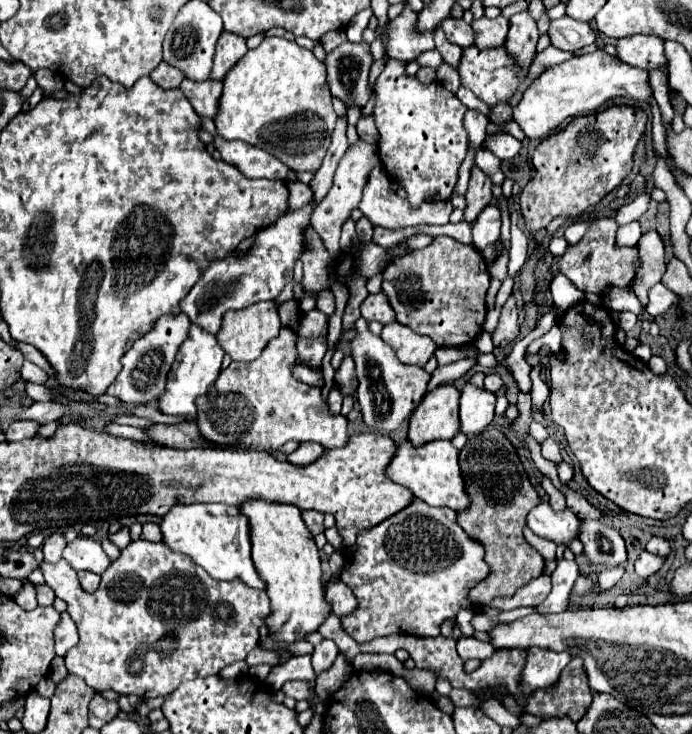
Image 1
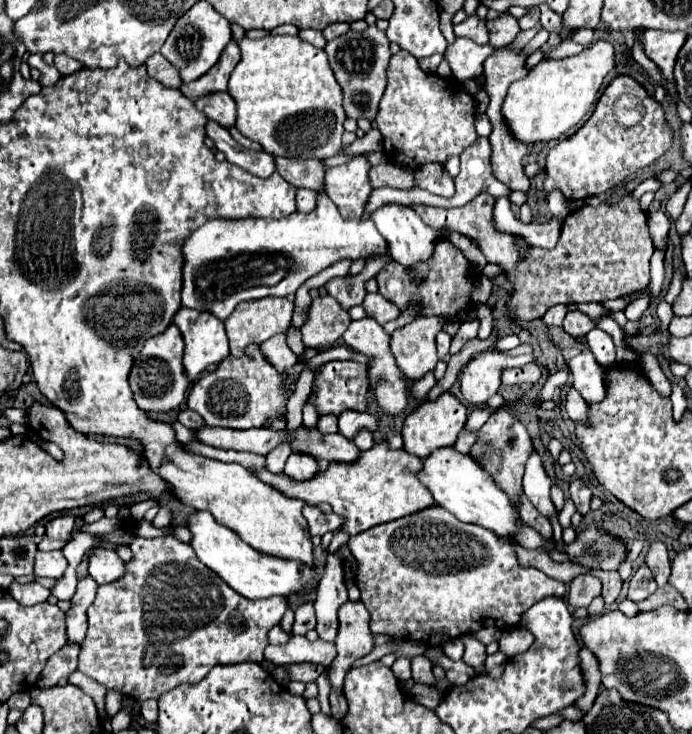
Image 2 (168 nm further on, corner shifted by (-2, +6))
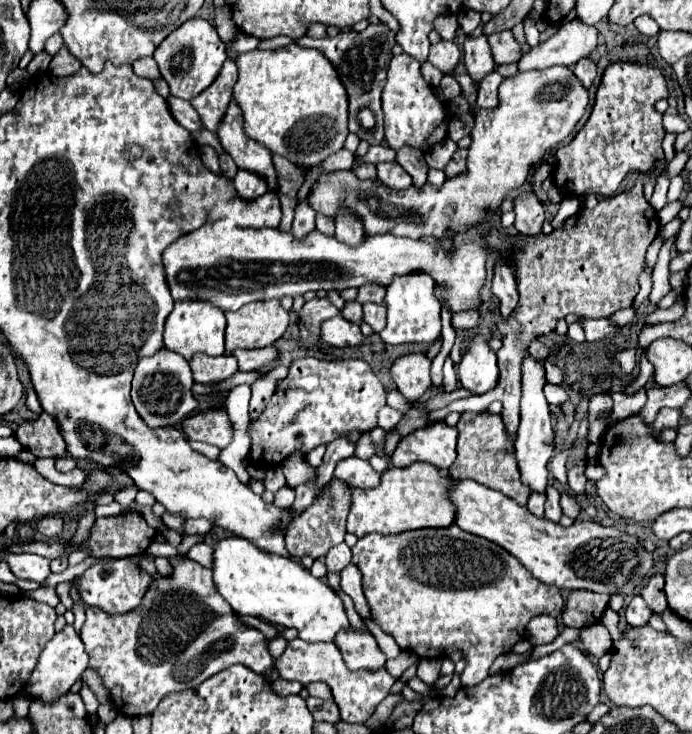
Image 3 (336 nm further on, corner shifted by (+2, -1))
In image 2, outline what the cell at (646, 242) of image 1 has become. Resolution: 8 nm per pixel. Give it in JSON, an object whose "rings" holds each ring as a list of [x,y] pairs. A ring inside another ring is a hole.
{"rings":[[[655,211],[649,213],[649,233],[653,239],[653,245],[657,249],[665,249],[667,247],[667,233],[669,233],[669,217],[663,211]]]}

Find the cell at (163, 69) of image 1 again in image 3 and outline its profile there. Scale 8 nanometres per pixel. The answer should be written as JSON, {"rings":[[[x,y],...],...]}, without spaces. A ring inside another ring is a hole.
{"rings":[[[153,56],[139,58],[139,60],[135,60],[131,66],[133,66],[133,72],[135,72],[137,76],[141,76],[141,78],[153,80],[153,78],[159,78],[159,76],[161,76],[161,74],[157,72],[157,64],[155,64]]]}

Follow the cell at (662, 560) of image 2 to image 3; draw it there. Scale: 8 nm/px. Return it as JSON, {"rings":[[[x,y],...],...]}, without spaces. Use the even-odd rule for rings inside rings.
{"rings":[[[655,574],[651,576],[649,584],[641,590],[641,598],[645,600],[647,608],[653,612],[653,614],[663,614],[667,610],[667,600],[665,600],[665,592],[663,592],[663,576],[661,574]]]}

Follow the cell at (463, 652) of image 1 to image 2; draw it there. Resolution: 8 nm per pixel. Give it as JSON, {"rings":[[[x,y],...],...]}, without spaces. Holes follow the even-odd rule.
{"rings":[[[451,639],[451,641],[447,641],[447,643],[445,643],[443,651],[445,651],[445,655],[447,655],[449,659],[457,661],[457,659],[461,659],[461,657],[463,657],[463,643],[461,643],[459,639]]]}

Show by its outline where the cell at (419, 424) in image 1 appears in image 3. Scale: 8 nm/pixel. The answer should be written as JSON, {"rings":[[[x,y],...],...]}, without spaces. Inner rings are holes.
{"rings":[[[443,422],[429,424],[399,442],[391,464],[395,468],[407,468],[413,462],[429,462],[447,470],[457,458],[455,442],[457,428],[445,426]]]}

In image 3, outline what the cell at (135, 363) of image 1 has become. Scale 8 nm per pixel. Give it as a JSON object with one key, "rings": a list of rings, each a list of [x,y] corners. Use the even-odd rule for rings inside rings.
{"rings":[[[163,348],[155,356],[139,360],[133,376],[131,398],[137,414],[149,428],[175,426],[181,424],[199,404],[191,392],[191,386],[193,376],[187,360],[183,356],[177,356],[177,352],[169,352],[167,348]]]}

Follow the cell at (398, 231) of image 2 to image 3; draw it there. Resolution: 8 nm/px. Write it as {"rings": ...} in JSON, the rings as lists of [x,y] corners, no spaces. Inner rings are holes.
{"rings":[[[397,276],[387,288],[387,326],[381,338],[387,344],[431,344],[441,336],[441,304],[433,300],[433,282],[429,276]]]}

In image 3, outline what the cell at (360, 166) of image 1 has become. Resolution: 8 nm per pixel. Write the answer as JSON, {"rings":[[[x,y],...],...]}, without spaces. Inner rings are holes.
{"rings":[[[339,214],[335,218],[335,226],[337,226],[337,232],[335,232],[337,240],[341,240],[349,246],[359,246],[363,242],[363,226],[357,218],[347,216],[347,214]]]}

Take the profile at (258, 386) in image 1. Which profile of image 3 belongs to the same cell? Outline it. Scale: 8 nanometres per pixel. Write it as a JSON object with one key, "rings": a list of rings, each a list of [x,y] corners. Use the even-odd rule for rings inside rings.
{"rings":[[[193,356],[189,360],[193,370],[193,380],[199,384],[213,384],[221,382],[237,372],[237,360],[233,356]]]}

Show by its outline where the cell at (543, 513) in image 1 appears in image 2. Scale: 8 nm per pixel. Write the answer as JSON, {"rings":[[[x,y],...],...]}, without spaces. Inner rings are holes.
{"rings":[[[533,451],[529,461],[527,461],[527,467],[525,467],[523,491],[525,491],[527,499],[535,505],[535,509],[547,519],[557,513],[555,505],[549,497],[549,489],[551,489],[551,479],[547,477],[547,473],[541,465],[541,455]]]}

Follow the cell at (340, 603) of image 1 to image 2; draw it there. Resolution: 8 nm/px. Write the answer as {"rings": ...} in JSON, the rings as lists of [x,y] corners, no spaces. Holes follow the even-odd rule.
{"rings":[[[347,599],[339,609],[339,635],[335,641],[337,657],[327,667],[331,687],[341,689],[353,661],[365,657],[373,649],[373,635],[369,631],[369,611],[363,601]]]}

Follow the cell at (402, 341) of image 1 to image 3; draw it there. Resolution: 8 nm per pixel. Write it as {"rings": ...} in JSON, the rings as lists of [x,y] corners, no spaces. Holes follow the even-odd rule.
{"rings":[[[407,354],[395,360],[391,368],[391,376],[397,384],[397,390],[409,402],[419,400],[423,392],[431,386],[429,368],[431,368],[431,360],[425,354]]]}

